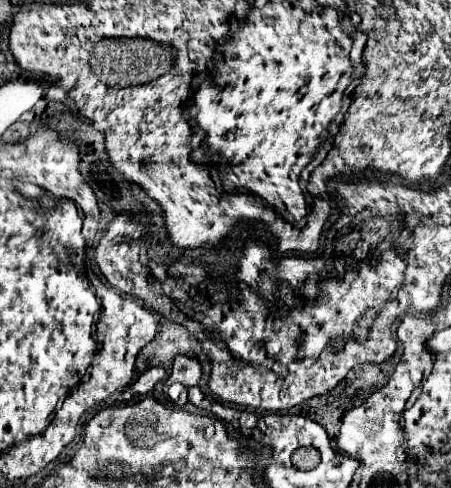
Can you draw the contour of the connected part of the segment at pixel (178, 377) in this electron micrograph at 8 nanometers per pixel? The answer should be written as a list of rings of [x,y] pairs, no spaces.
[[[177,355],[173,359],[173,367],[171,367],[171,373],[167,377],[167,385],[171,383],[183,383],[185,387],[193,387],[197,385],[201,379],[201,365],[197,359],[193,357],[187,357],[187,355]]]

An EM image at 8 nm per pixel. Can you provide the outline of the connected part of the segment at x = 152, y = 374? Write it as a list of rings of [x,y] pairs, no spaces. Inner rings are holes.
[[[151,367],[151,369],[147,369],[147,371],[131,385],[131,389],[133,389],[135,393],[147,393],[147,391],[151,391],[151,389],[155,387],[155,383],[161,381],[163,377],[165,377],[165,369],[163,369],[163,367]]]

